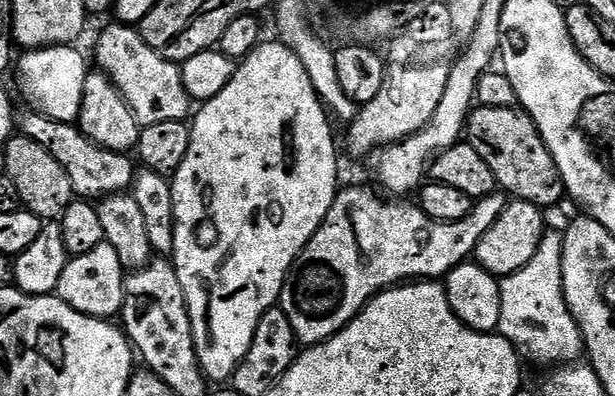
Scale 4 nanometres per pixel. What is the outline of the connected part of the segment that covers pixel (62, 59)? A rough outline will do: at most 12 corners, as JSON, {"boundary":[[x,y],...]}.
{"boundary":[[76,47],[34,48],[17,88],[42,116],[74,123],[87,65]]}

